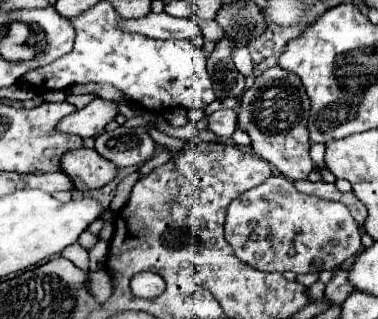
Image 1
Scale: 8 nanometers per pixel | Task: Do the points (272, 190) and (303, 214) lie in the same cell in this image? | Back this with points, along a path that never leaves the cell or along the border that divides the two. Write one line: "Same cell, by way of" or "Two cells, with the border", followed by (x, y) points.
Same cell, by way of (286, 202)

